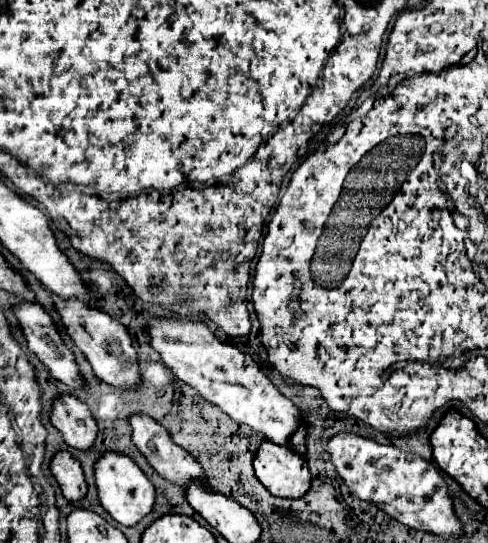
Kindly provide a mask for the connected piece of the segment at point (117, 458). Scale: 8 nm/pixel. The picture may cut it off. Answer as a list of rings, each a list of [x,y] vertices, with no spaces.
[[[104,453],[102,459],[98,459],[96,463],[96,485],[98,485],[98,495],[100,495],[100,503],[102,507],[112,515],[114,521],[132,527],[136,525],[140,519],[144,519],[154,505],[154,485],[148,481],[148,477],[142,473],[142,469],[128,457],[122,453]]]

